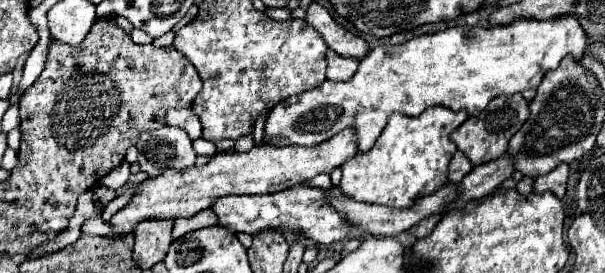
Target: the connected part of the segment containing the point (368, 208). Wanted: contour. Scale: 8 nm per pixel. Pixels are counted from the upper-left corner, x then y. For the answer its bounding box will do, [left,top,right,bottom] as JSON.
[324,184,454,236]

